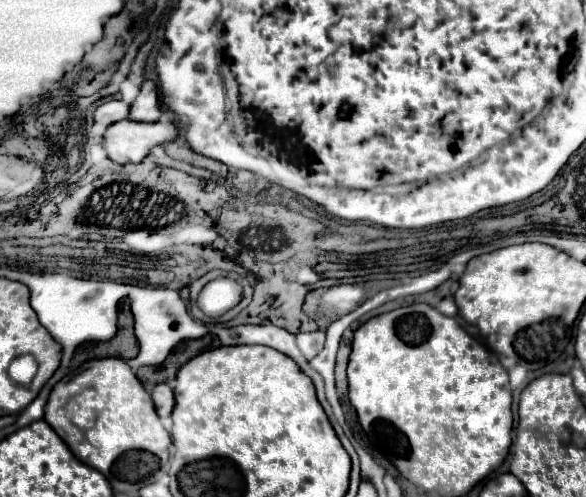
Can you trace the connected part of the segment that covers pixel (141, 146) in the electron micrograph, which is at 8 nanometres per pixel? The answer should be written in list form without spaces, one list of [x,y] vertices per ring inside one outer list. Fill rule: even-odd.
[[[121,120],[105,130],[101,146],[105,148],[109,160],[113,160],[115,164],[129,164],[129,162],[141,162],[149,154],[149,148],[175,140],[175,136],[177,126],[171,122],[145,124],[145,122]]]

